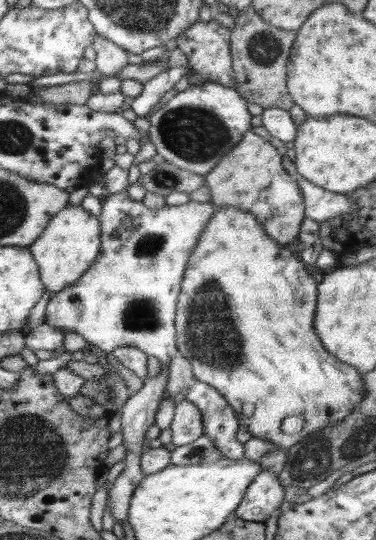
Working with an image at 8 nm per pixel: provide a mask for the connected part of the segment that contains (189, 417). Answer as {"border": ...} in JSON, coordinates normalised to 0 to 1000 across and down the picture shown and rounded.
{"border":[[[489,739],[476,744],[455,780],[455,807],[465,826],[503,822],[540,804],[540,769],[524,750]]]}

